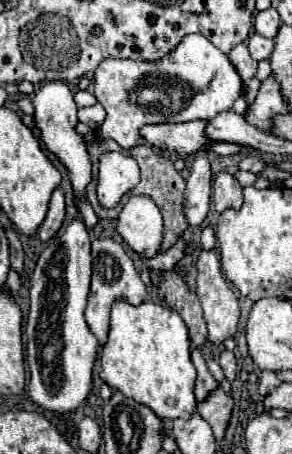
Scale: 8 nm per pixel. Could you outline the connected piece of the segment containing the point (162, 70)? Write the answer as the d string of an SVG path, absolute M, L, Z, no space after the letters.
M188 34L180 46L160 62L106 58L94 74L94 96L106 110L106 120L98 128L96 138L116 140L124 150L130 150L140 142L140 126L208 120L218 112L230 110L240 94L242 78L234 64L200 34Z

